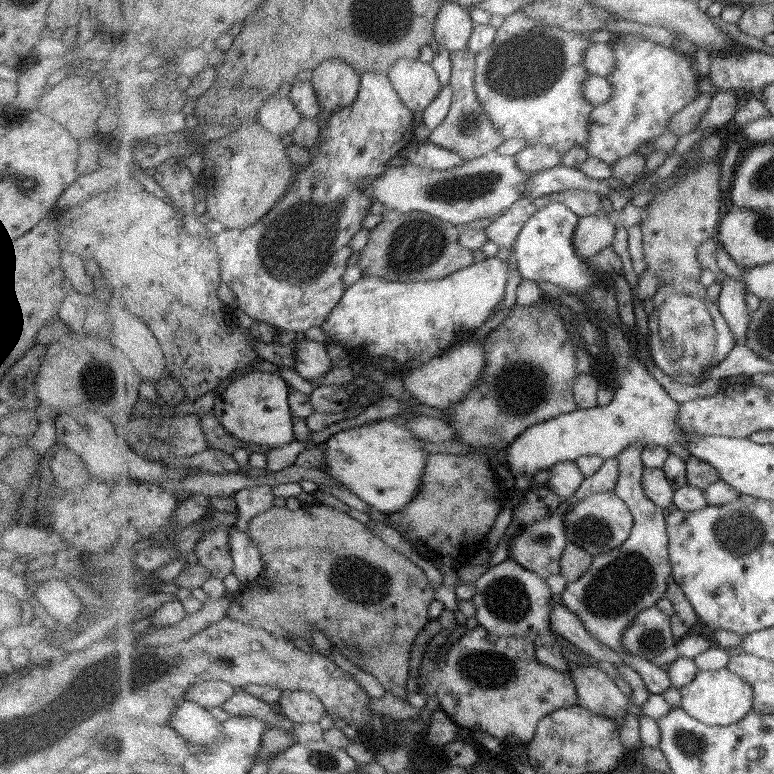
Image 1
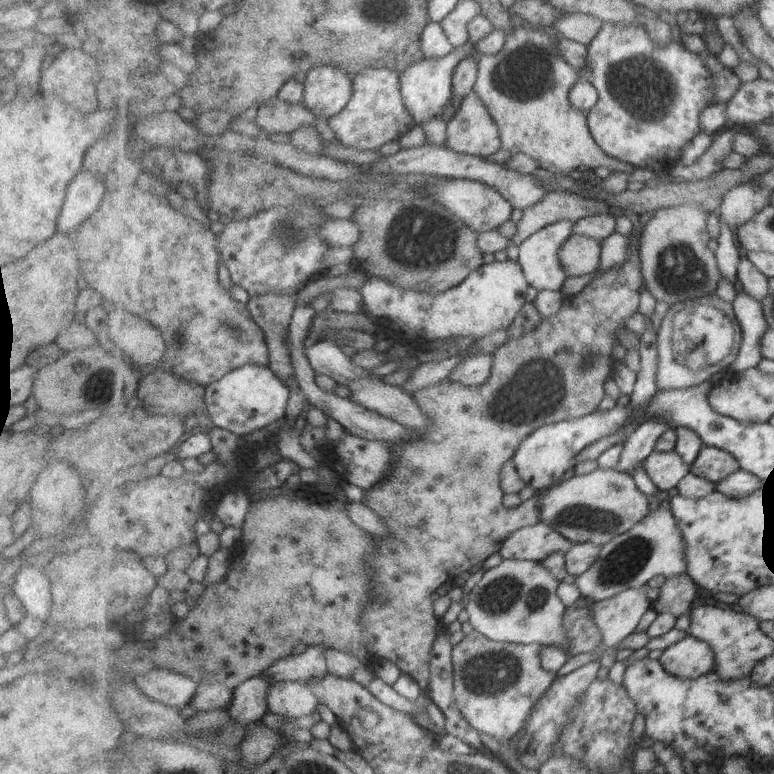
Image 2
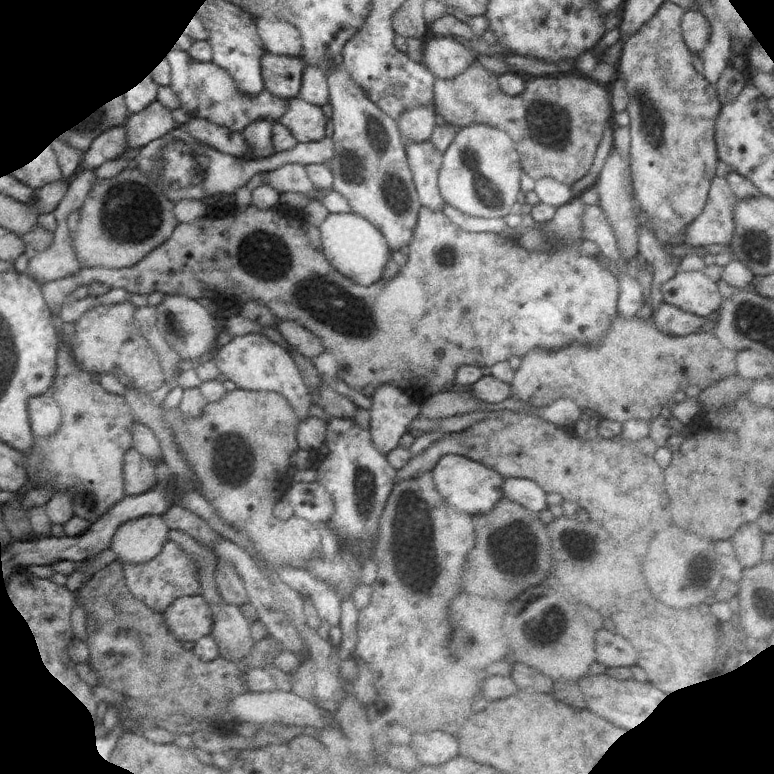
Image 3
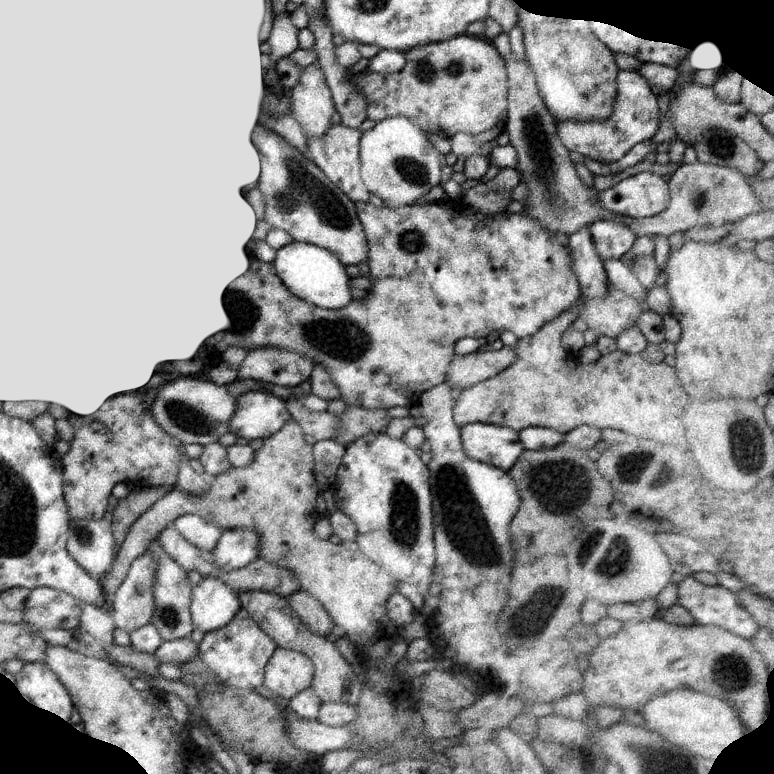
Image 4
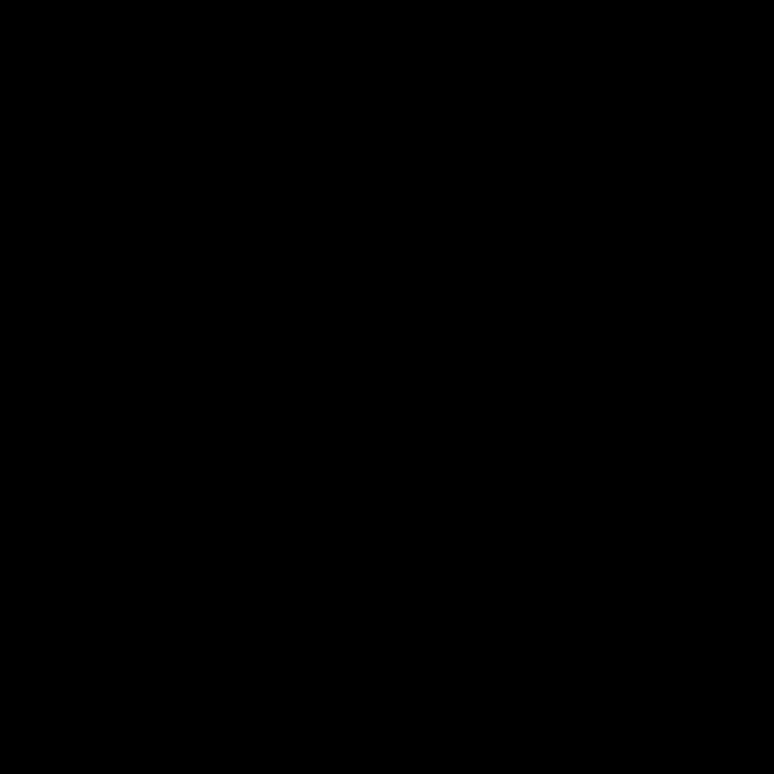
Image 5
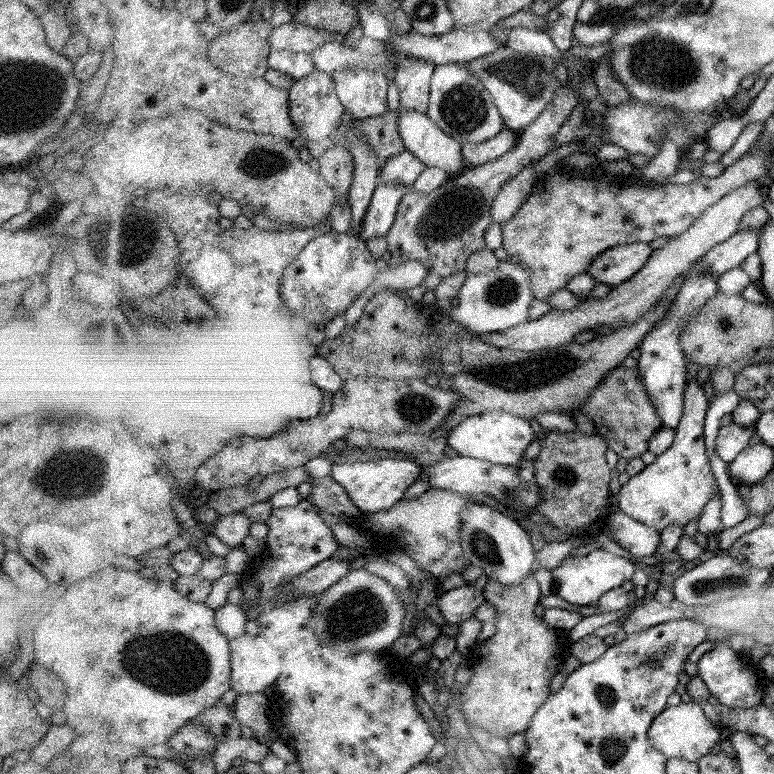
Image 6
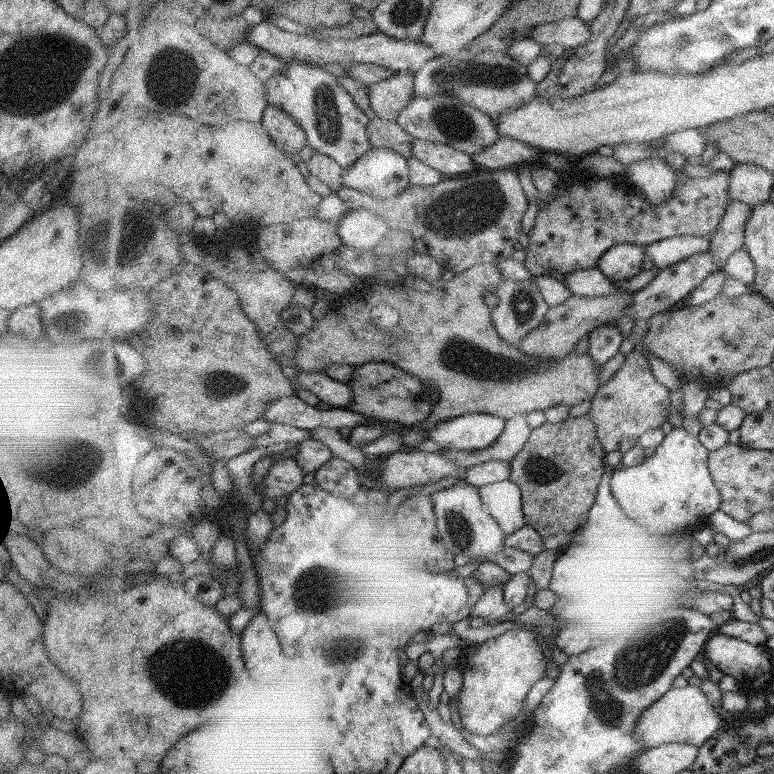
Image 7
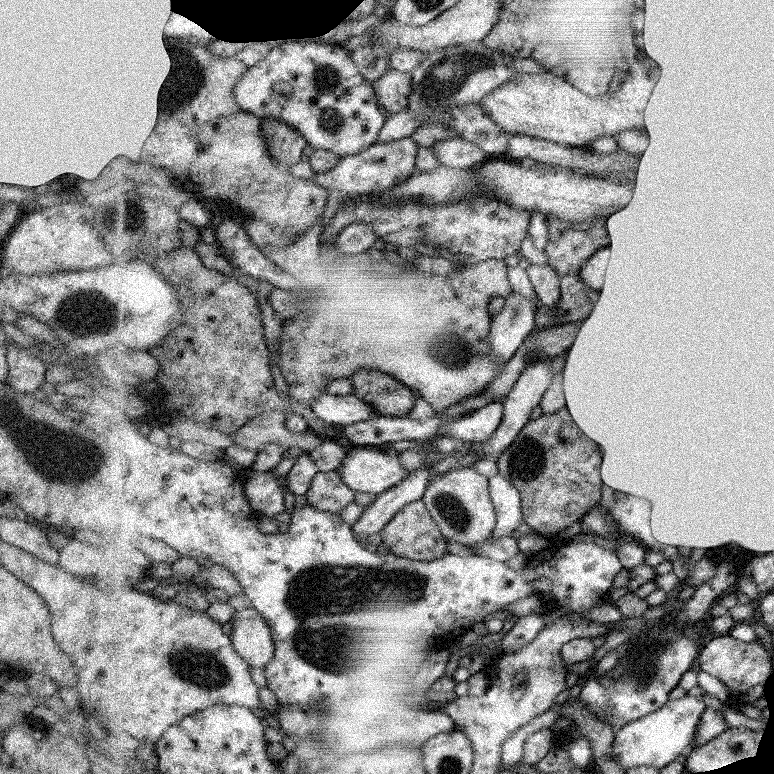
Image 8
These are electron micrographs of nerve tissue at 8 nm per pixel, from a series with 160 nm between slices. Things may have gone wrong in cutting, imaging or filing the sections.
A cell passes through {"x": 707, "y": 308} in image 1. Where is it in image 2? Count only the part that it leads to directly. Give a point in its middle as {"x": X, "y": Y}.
{"x": 700, "y": 339}

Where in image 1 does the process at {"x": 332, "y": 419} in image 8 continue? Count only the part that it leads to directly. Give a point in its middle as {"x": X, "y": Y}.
{"x": 257, "y": 412}

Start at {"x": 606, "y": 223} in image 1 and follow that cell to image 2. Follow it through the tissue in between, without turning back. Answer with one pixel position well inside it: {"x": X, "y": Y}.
{"x": 581, "y": 255}

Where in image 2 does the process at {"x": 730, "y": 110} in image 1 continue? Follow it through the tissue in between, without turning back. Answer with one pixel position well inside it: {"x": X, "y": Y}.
{"x": 758, "y": 100}

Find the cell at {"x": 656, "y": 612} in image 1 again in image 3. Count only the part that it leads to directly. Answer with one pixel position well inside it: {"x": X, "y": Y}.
{"x": 444, "y": 56}

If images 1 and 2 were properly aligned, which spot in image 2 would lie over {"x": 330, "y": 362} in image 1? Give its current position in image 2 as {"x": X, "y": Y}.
{"x": 334, "y": 349}

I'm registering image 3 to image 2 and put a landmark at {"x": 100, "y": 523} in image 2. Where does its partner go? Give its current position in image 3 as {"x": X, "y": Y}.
{"x": 661, "y": 528}

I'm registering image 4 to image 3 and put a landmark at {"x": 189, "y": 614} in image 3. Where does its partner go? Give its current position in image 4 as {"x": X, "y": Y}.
{"x": 285, "y": 670}

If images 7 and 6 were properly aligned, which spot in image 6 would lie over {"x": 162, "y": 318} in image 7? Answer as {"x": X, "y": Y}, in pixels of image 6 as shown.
{"x": 162, "y": 305}

